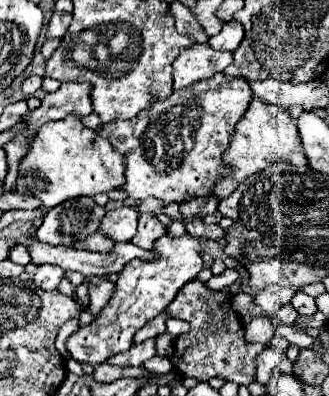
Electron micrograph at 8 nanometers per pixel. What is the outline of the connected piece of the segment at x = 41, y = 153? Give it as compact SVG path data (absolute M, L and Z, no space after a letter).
M76 115L42 125L32 137L30 149L20 161L20 169L16 191L38 197L46 209L52 209L70 197L94 197L96 193L108 193L110 189L124 185L124 157L116 153L104 137L84 127Z

